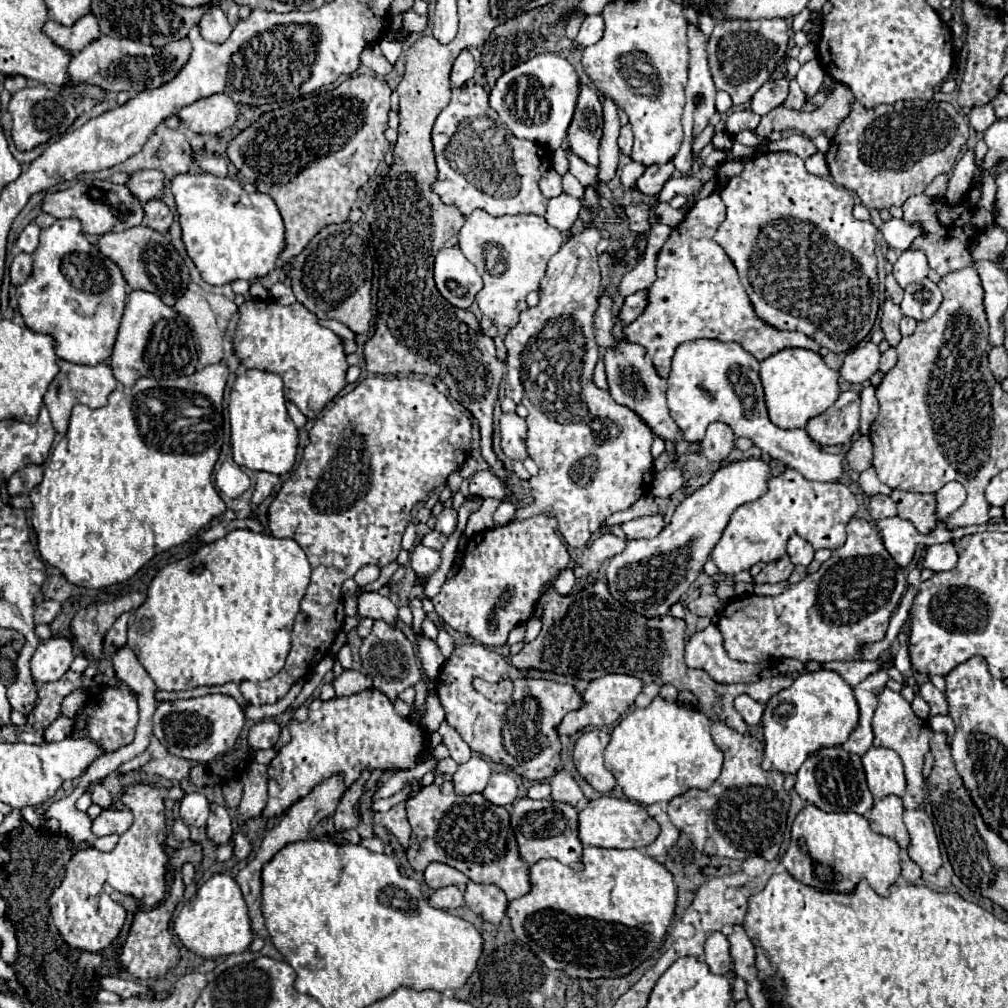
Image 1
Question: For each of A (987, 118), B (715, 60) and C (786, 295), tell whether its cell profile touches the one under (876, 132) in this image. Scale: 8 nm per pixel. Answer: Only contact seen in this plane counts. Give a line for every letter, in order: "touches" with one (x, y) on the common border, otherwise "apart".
A: touches (969, 122)
B: apart
C: touches (843, 187)

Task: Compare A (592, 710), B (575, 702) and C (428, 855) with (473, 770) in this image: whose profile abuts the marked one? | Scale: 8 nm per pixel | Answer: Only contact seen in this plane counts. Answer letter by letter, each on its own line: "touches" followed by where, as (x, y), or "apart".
A: apart
B: touches (481, 755)
C: touches (462, 795)

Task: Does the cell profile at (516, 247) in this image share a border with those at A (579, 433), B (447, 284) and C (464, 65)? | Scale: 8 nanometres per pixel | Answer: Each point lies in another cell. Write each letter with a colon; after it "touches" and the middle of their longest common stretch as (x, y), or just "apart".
A: touches (548, 262)
B: touches (475, 268)
C: touches (503, 215)

